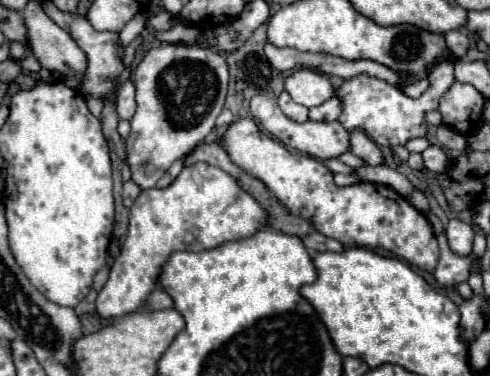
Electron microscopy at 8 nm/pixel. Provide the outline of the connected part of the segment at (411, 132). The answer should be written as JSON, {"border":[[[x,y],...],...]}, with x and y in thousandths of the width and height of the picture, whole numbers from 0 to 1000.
{"border":[[[904,165],[892,170],[888,186],[876,197],[876,234],[859,250],[859,261],[843,266],[827,255],[810,229],[769,213],[769,207],[716,207],[708,213],[688,250],[700,261],[700,298],[692,309],[692,324],[708,346],[741,346],[757,372],[765,372],[773,388],[806,388],[806,383],[827,383],[835,367],[847,362],[867,362],[867,298],[888,293],[896,282],[896,261],[916,239],[916,229],[929,218],[924,207],[924,170]]]}

